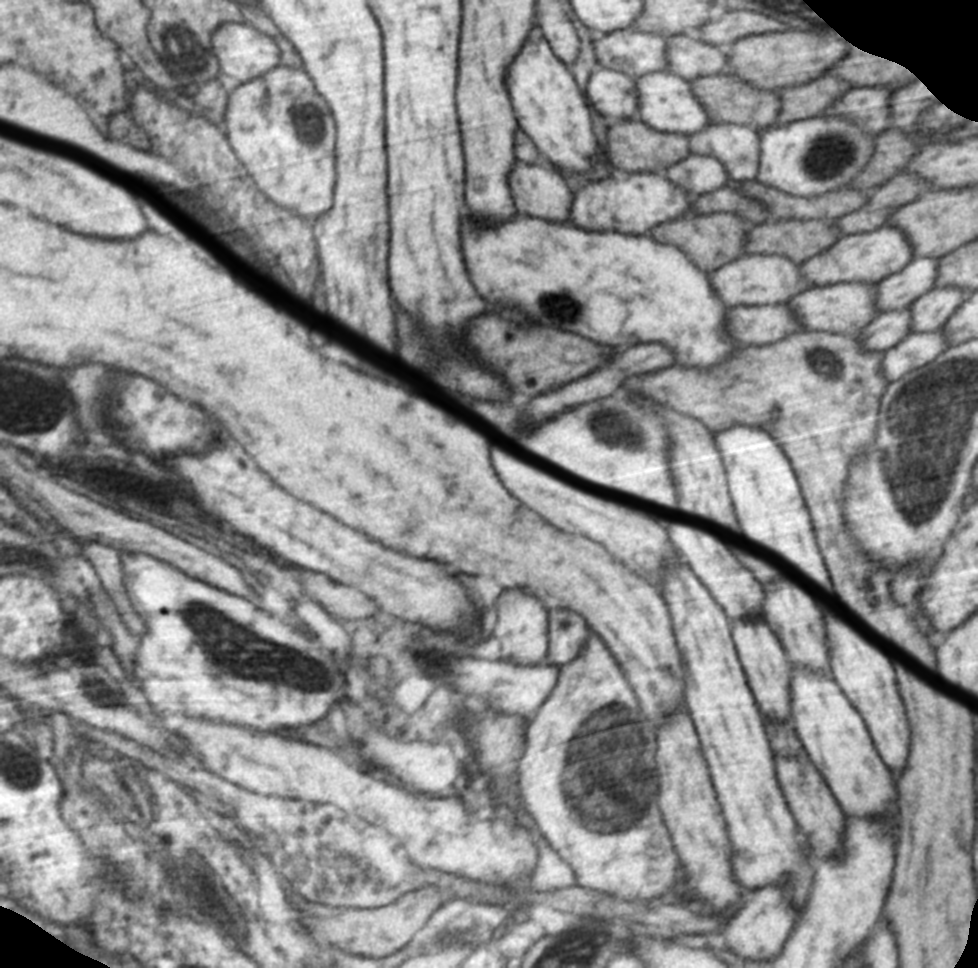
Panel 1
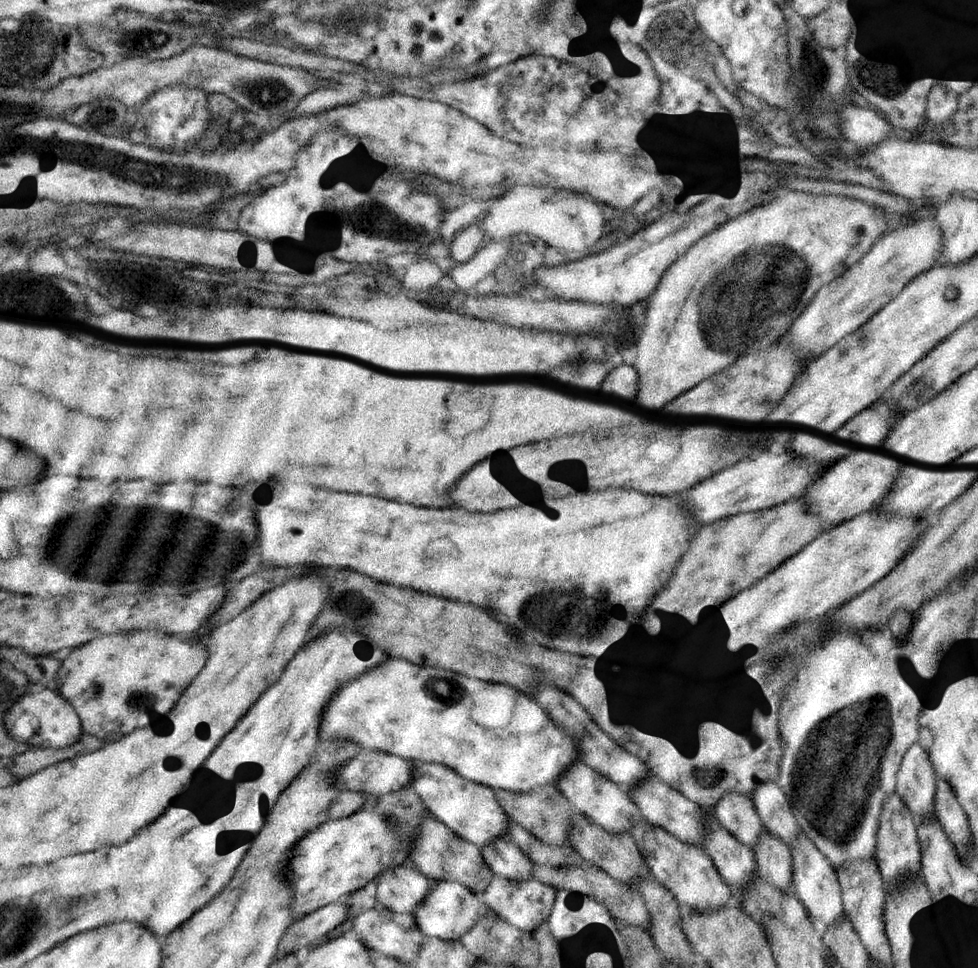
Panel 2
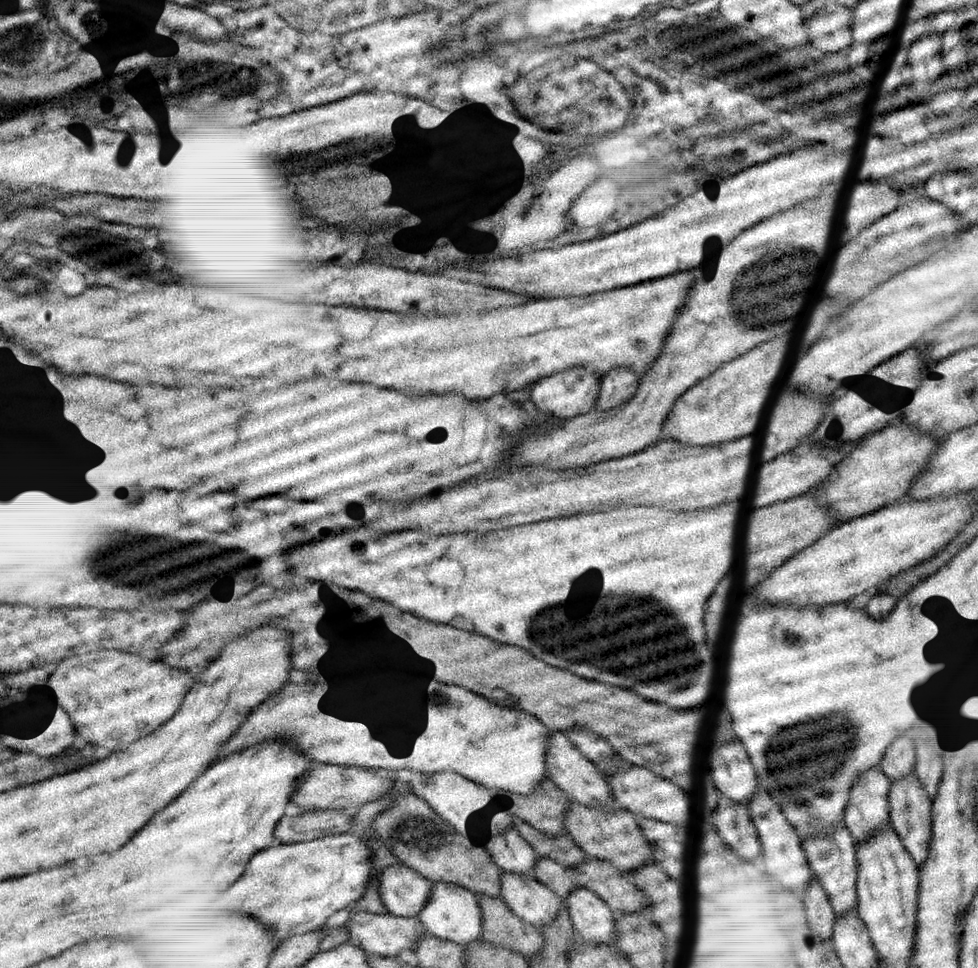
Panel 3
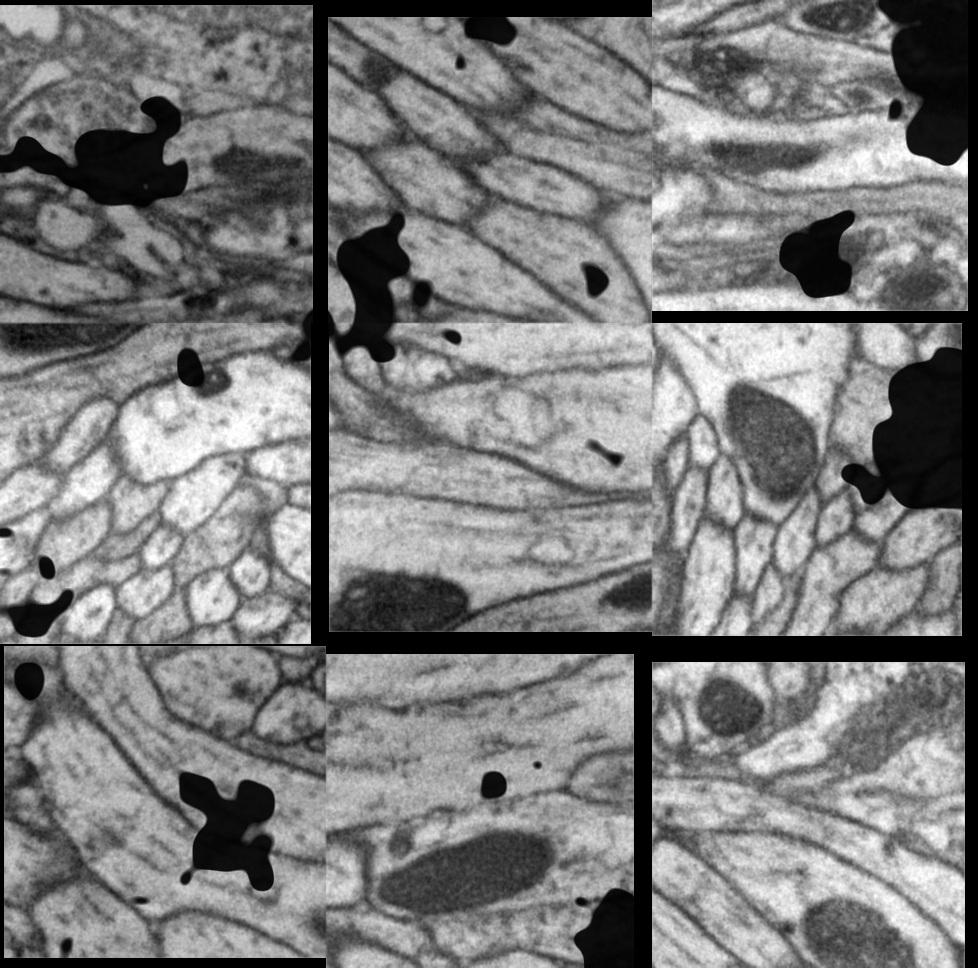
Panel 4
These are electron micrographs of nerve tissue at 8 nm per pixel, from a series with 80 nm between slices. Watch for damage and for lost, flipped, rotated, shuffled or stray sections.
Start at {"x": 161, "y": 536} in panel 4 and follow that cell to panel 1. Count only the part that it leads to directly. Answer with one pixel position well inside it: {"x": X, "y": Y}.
{"x": 700, "y": 173}

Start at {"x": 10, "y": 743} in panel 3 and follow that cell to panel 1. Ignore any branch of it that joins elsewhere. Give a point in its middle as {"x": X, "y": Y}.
{"x": 244, "y": 53}

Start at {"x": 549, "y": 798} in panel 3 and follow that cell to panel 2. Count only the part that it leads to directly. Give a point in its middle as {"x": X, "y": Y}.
{"x": 545, "y": 813}

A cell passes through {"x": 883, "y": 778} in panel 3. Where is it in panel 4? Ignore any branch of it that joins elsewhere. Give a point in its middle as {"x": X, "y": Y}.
{"x": 724, "y": 499}

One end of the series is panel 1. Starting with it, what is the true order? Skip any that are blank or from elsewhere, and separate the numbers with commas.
1, 2, 4, 3

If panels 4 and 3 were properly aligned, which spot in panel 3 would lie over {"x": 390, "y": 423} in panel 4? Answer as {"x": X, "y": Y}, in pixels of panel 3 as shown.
{"x": 594, "y": 438}

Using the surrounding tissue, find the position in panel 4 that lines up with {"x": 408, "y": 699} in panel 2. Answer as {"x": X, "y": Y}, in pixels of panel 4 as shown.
{"x": 236, "y": 391}

